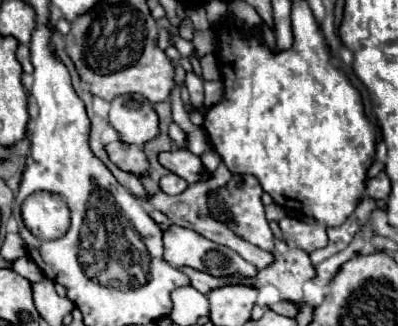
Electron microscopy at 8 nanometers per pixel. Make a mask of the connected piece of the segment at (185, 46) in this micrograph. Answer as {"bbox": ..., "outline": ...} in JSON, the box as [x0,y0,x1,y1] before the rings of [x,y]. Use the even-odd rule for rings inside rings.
{"bbox":[171,35,195,57],"outline":[[[171,35],[171,43],[179,49],[179,53],[181,53],[181,57],[189,57],[193,51],[195,51],[195,47],[193,47],[193,43],[191,41],[185,41],[181,35]]]}

